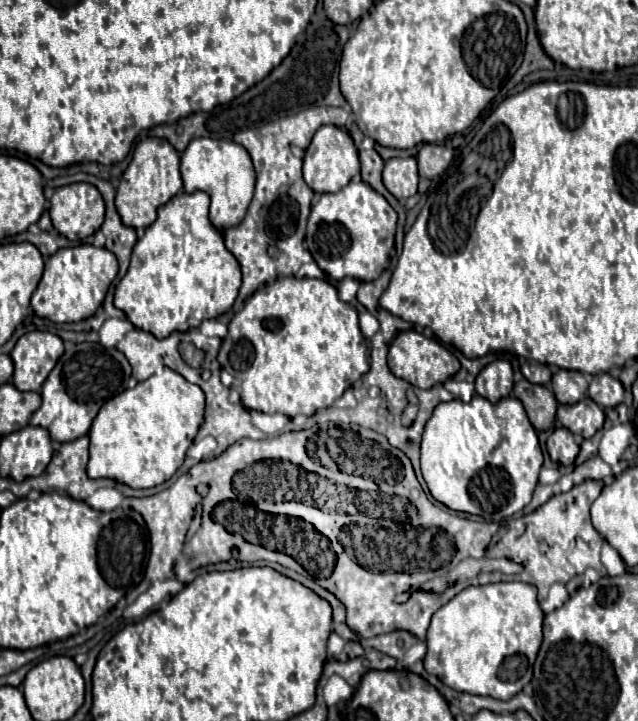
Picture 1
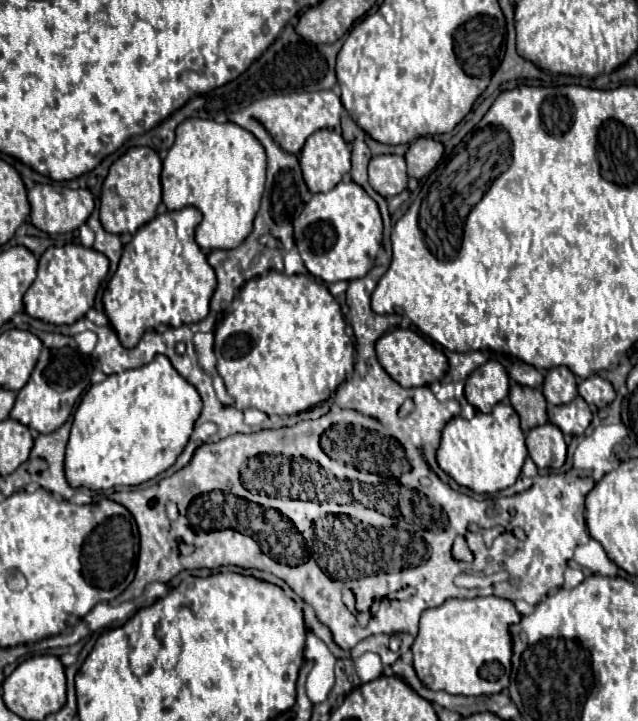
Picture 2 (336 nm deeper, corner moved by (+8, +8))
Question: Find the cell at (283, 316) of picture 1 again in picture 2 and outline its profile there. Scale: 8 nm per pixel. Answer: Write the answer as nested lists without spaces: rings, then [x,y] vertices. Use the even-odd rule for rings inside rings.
[[[269,271],[267,275],[253,277],[251,281],[245,281],[245,285],[241,287],[241,291],[233,299],[229,311],[223,315],[223,319],[215,327],[217,371],[223,377],[229,395],[235,399],[235,407],[241,409],[241,411],[249,409],[249,407],[255,407],[255,409],[259,409],[259,411],[263,411],[267,415],[291,415],[291,413],[297,413],[297,411],[303,411],[303,409],[309,409],[309,407],[313,407],[317,403],[327,401],[329,395],[337,389],[337,385],[343,383],[345,377],[347,377],[347,373],[353,369],[355,347],[353,347],[353,341],[351,341],[351,337],[347,335],[345,329],[347,329],[347,323],[343,319],[339,303],[333,299],[333,295],[329,293],[329,289],[323,283],[317,283],[309,275],[285,275],[285,273],[279,271]]]

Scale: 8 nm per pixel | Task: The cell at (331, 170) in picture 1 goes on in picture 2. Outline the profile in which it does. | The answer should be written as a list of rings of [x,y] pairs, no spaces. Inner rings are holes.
[[[315,131],[301,149],[301,171],[311,193],[331,191],[351,169],[351,149],[345,139],[331,131]]]

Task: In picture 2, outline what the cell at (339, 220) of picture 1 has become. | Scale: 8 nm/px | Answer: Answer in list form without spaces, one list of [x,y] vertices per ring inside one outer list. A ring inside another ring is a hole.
[[[341,181],[327,193],[315,193],[293,223],[295,245],[307,271],[325,283],[361,279],[373,267],[381,247],[383,223],[377,203],[353,181]]]

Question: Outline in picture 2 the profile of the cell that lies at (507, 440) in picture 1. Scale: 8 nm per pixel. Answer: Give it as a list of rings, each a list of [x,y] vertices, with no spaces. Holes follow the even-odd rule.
[[[497,403],[493,413],[475,413],[473,419],[453,417],[443,433],[437,449],[439,467],[461,487],[477,495],[491,495],[511,487],[527,457],[525,435],[519,427],[519,415],[509,403]]]

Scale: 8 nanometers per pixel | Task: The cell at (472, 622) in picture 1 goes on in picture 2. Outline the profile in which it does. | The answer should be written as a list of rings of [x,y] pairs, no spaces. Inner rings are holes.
[[[495,595],[475,597],[475,599],[447,599],[443,605],[423,611],[419,635],[411,647],[413,667],[417,677],[433,691],[447,691],[453,695],[493,695],[509,687],[509,671],[513,657],[513,637],[509,627],[519,623],[521,615],[517,613],[513,601],[501,599]]]

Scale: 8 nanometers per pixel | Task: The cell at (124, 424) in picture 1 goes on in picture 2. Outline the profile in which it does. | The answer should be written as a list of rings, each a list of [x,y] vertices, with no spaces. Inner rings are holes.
[[[157,355],[151,365],[109,375],[105,381],[93,385],[83,395],[73,415],[71,437],[65,455],[65,475],[69,485],[99,491],[119,485],[139,485],[157,477],[159,473],[169,469],[179,457],[179,453],[185,449],[199,413],[201,397],[197,389],[185,377],[181,377],[171,365],[171,361],[163,355]]]

